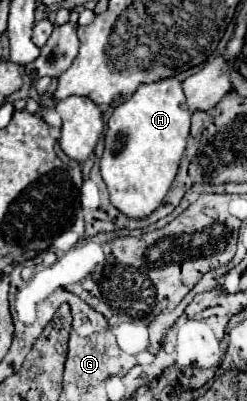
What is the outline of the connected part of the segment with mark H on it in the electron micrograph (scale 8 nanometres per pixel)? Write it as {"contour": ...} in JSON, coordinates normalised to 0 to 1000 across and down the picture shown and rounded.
{"contour":[[[672,195],[575,209],[437,299],[405,424],[453,509],[518,544],[607,539],[656,509],[713,444],[777,294],[777,279],[737,274],[737,254],[745,229],[729,200]]]}

